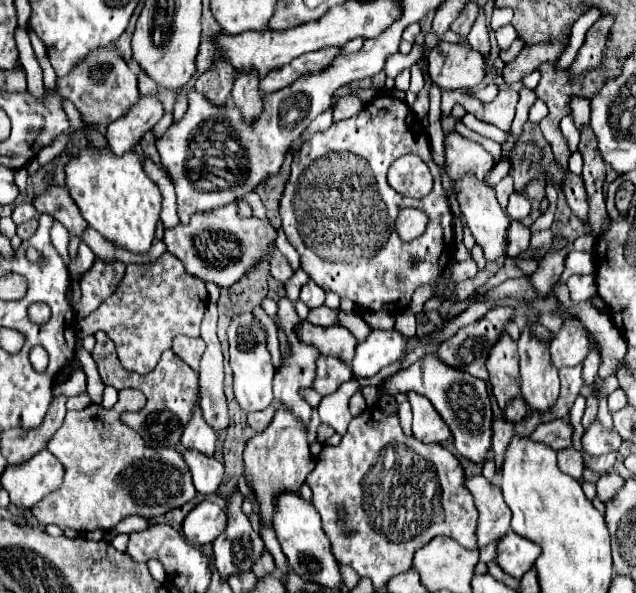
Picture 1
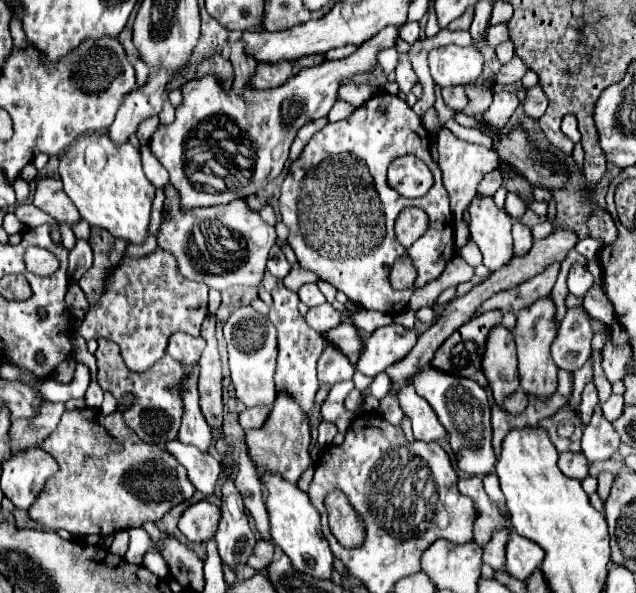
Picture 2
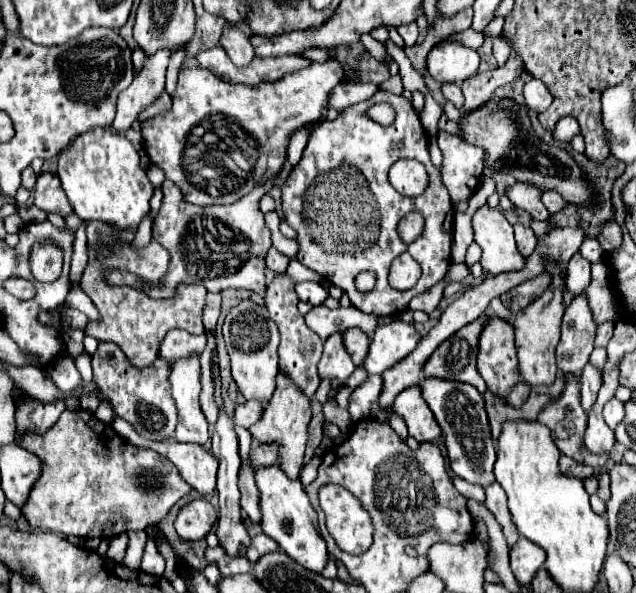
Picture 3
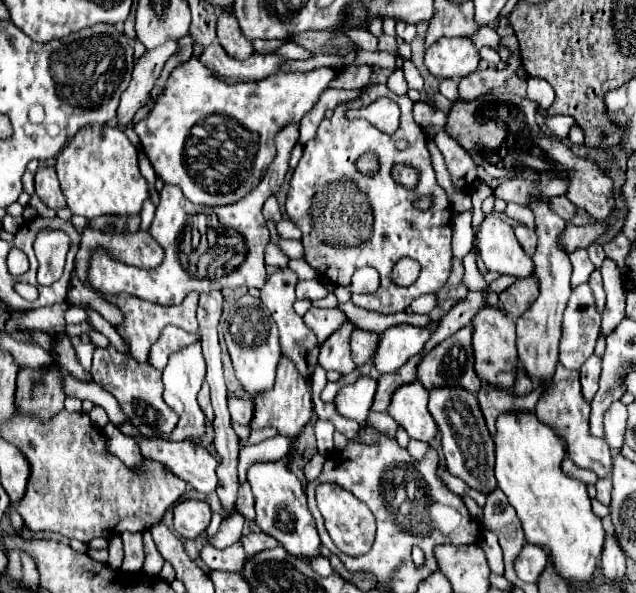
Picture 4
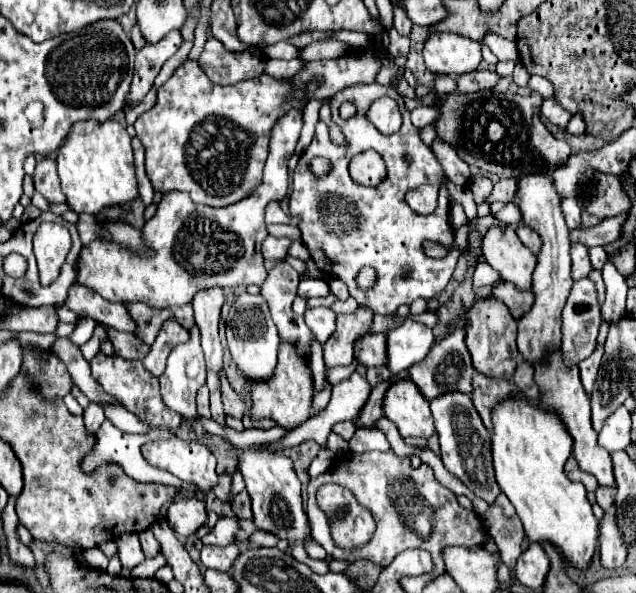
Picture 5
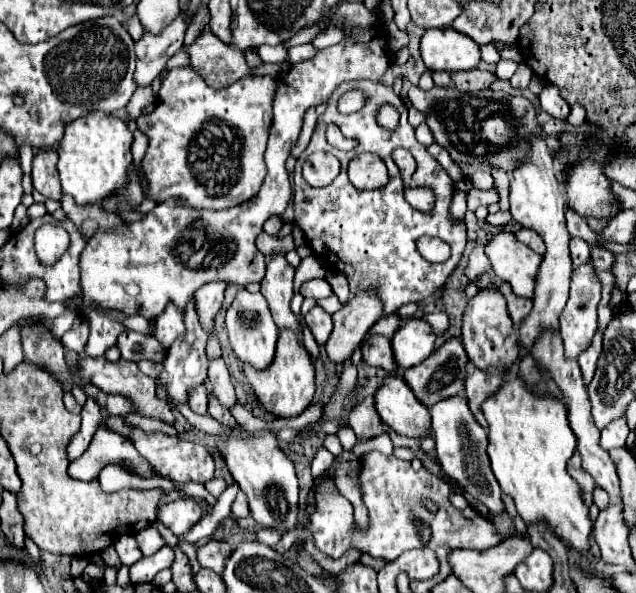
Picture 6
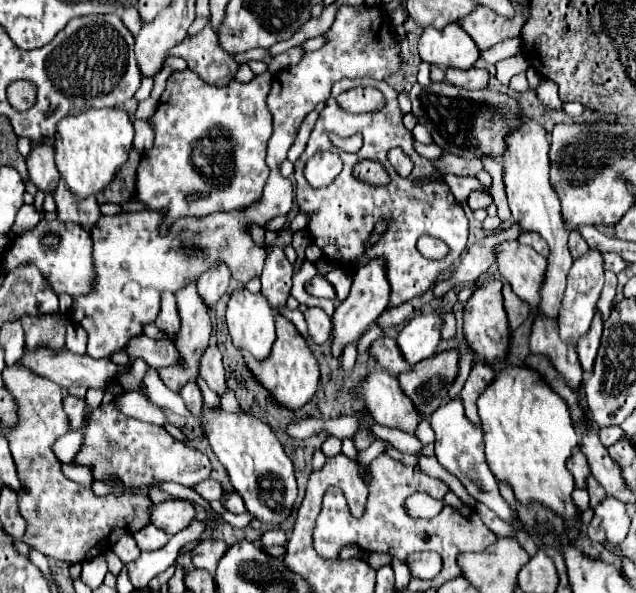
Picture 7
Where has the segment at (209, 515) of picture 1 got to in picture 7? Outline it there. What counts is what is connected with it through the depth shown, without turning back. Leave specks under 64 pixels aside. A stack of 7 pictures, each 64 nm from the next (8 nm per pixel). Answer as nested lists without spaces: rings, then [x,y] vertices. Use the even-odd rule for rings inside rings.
[[[166,500],[162,504],[154,504],[150,508],[152,524],[162,528],[168,534],[176,534],[192,524],[196,518],[196,510],[188,500]]]

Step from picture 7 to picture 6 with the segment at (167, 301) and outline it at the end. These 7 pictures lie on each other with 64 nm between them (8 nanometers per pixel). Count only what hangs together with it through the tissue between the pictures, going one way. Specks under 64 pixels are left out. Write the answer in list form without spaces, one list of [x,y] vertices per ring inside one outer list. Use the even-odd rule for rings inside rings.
[[[168,304],[166,310],[156,318],[156,331],[154,336],[160,342],[160,346],[164,350],[168,350],[168,346],[172,346],[172,342],[184,334],[184,322],[182,322],[182,314],[174,304]]]

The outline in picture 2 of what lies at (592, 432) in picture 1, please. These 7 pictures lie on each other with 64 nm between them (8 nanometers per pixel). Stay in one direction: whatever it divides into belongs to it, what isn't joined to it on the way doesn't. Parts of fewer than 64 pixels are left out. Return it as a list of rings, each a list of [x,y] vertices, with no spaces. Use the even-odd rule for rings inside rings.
[[[596,408],[588,428],[582,434],[582,452],[586,458],[610,458],[620,446],[620,436],[616,434],[614,426],[602,416],[600,408]]]

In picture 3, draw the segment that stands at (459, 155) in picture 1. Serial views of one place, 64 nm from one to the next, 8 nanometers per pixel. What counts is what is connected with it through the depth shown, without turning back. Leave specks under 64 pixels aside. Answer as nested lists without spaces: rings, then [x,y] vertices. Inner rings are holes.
[[[438,132],[438,146],[442,150],[442,182],[452,196],[454,212],[460,202],[468,202],[480,184],[486,168],[486,154],[480,146],[472,146],[458,136]]]

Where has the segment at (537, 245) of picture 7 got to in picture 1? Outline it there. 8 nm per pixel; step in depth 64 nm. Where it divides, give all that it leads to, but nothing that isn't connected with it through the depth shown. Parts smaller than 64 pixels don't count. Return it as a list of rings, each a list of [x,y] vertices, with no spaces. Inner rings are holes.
[[[512,220],[510,222],[510,228],[508,228],[508,252],[506,256],[518,256],[522,254],[530,244],[530,230],[518,222],[518,220]]]

